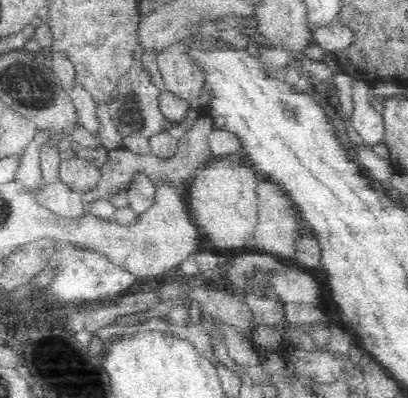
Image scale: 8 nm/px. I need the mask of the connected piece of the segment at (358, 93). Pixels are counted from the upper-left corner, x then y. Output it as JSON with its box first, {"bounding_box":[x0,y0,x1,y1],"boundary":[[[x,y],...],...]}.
{"bounding_box":[351,78,385,147],"boundary":[[[353,78],[351,84],[351,104],[353,113],[351,125],[358,132],[364,143],[371,147],[384,142],[385,121],[382,113],[373,108],[368,98],[372,84],[365,80]]]}

